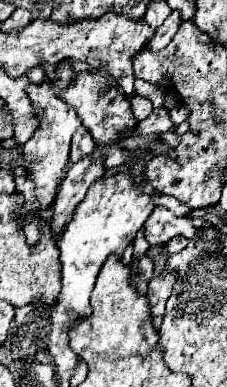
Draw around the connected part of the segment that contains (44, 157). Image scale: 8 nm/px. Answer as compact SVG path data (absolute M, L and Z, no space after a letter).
M30 83L28 85L28 95L32 99L34 105L34 113L40 117L40 127L36 129L36 133L24 143L22 151L24 151L24 167L28 169L28 179L34 181L34 193L36 193L36 201L40 203L40 209L46 211L52 207L54 195L58 193L66 173L68 173L68 153L70 153L70 139L74 135L74 131L82 125L82 119L78 117L78 113L74 111L74 107L70 107L66 101L62 101L50 87L50 83Z

